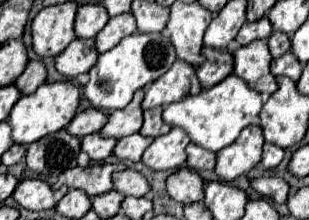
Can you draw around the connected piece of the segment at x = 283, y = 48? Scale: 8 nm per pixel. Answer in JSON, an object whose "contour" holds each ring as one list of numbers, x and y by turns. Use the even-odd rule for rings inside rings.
{"contour":[[271,33,271,37,267,39,267,45,269,45,269,51,271,51,271,57,281,57,289,51,291,47,291,39,283,33]]}

